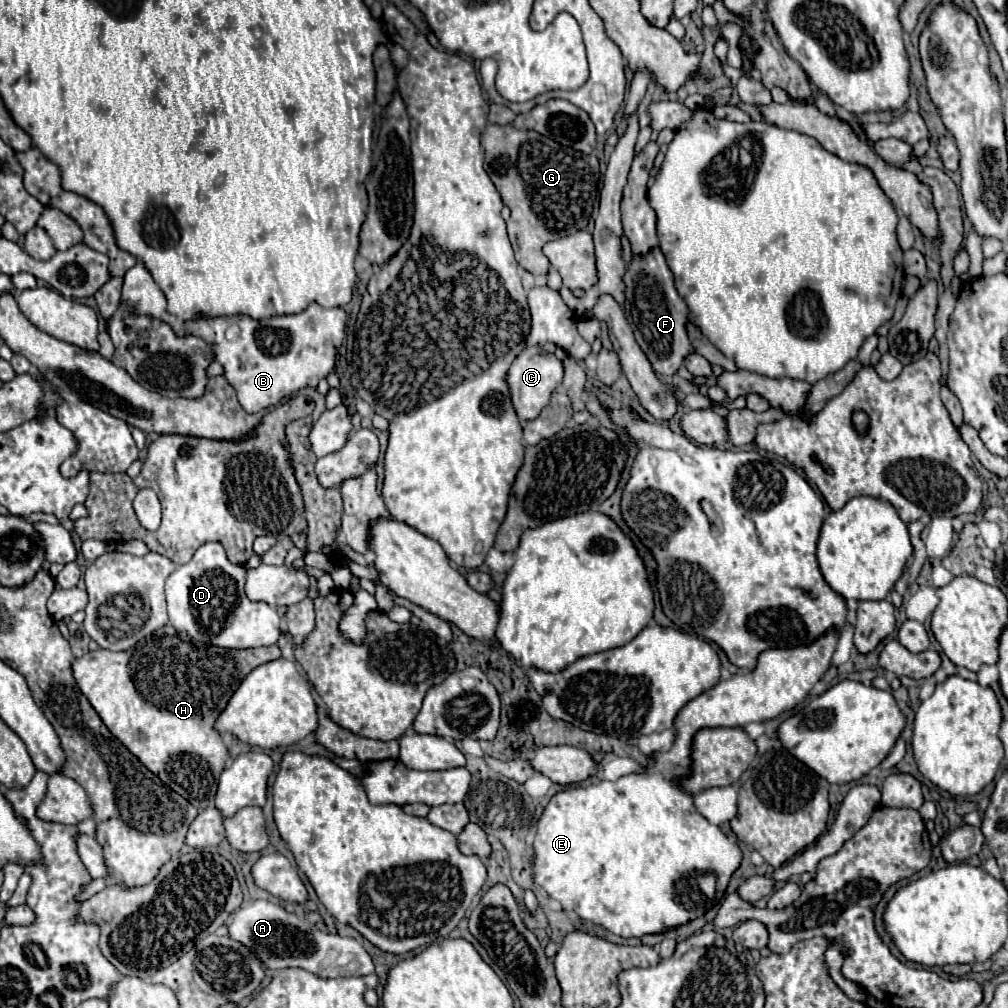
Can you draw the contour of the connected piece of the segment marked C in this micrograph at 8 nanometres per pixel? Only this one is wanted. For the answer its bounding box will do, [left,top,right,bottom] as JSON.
[508,347,564,421]

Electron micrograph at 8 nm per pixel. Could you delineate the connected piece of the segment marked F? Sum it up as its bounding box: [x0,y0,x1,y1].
[624,249,696,375]

